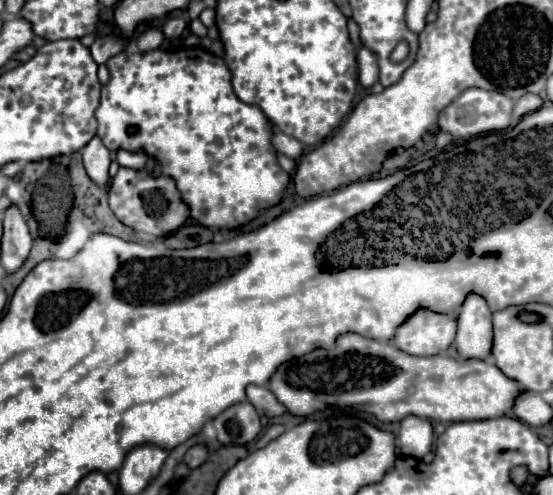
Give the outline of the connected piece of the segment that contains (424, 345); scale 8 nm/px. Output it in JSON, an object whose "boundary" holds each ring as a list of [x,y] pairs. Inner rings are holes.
{"boundary":[[[418,308],[396,328],[394,346],[414,354],[432,356],[444,352],[456,336],[456,318],[430,308]]]}

